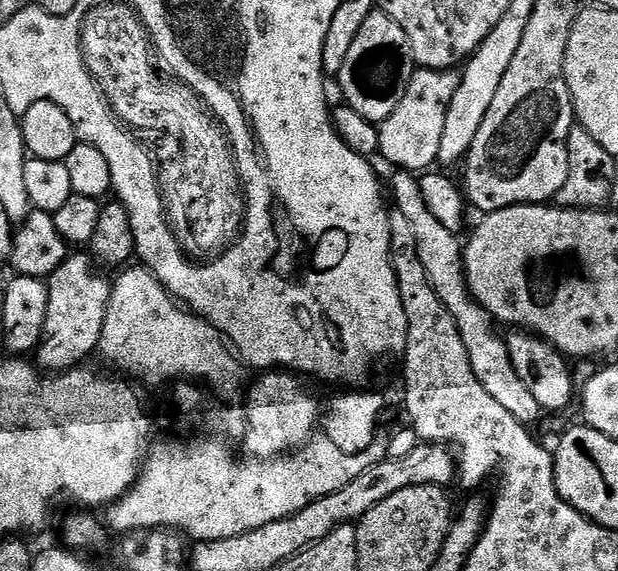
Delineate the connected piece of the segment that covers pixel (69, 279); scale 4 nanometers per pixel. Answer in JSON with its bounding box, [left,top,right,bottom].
[35,253,111,372]

